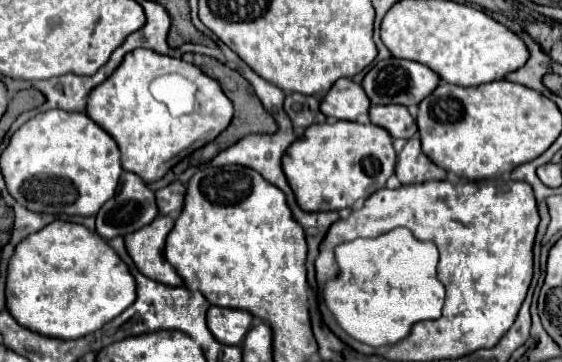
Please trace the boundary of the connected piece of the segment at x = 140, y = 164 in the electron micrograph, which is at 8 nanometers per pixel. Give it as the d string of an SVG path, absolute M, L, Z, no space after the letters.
M135 49L127 53L119 69L107 81L97 85L87 101L87 115L117 141L123 169L137 173L145 183L159 181L179 161L177 157L185 149L209 131L217 129L217 133L221 133L233 117L233 103L223 93L219 81L207 77L199 67L185 63L183 59L159 55L151 49Z

